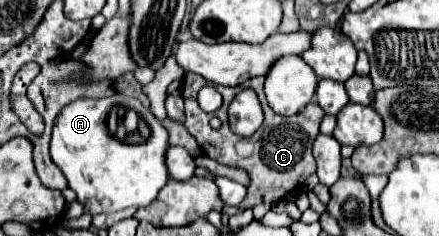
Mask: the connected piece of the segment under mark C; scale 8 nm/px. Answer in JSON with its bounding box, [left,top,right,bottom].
[182,72,324,214]

